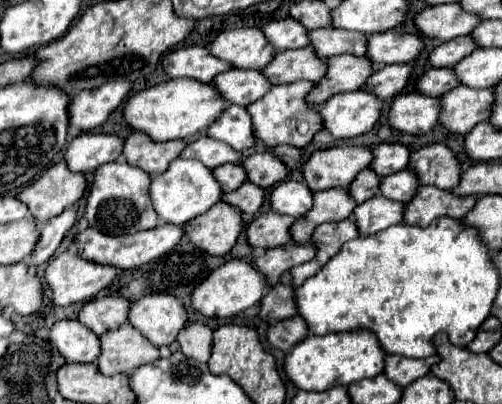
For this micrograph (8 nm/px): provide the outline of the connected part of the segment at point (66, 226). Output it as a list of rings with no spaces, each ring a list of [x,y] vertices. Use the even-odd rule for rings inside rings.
[[[68,208],[60,216],[52,218],[50,222],[46,222],[42,226],[42,230],[40,230],[38,244],[36,244],[34,252],[30,254],[28,266],[44,264],[54,254],[54,250],[60,246],[64,234],[74,226],[74,222],[76,222],[76,208]]]

